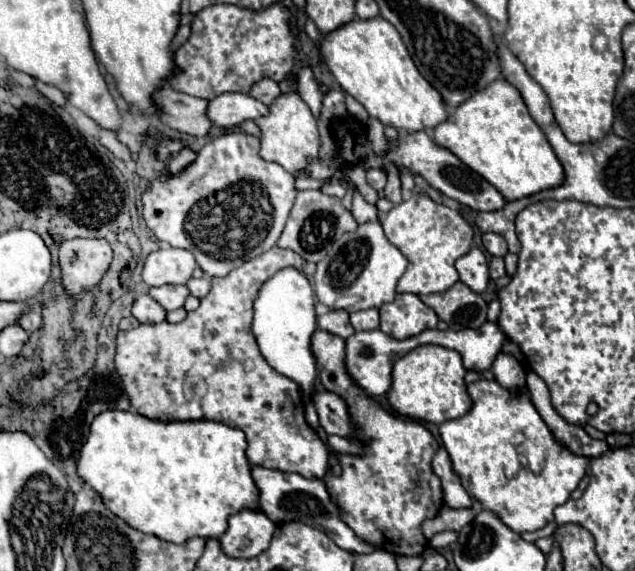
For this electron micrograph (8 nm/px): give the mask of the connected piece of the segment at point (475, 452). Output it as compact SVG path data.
M479 378L477 382L467 384L469 398L473 402L471 410L455 420L447 420L439 426L441 442L451 458L453 472L461 478L467 492L489 512L497 514L503 524L513 532L535 532L545 524L553 522L553 510L559 504L565 504L571 492L577 488L579 480L585 476L589 460L585 456L575 456L563 448L547 424L541 420L531 398L527 394L513 396L509 390L501 388L495 380Z

